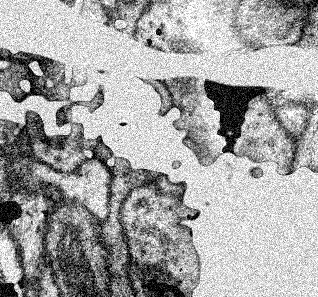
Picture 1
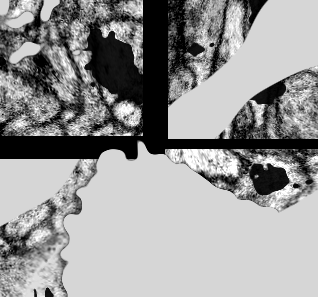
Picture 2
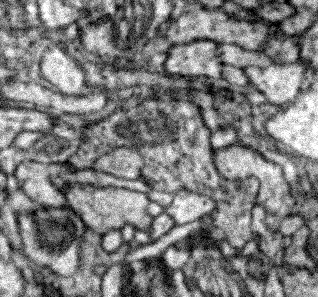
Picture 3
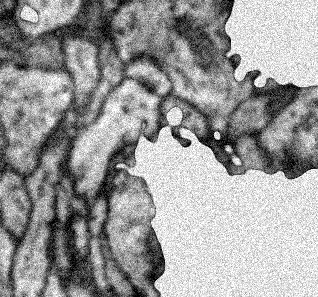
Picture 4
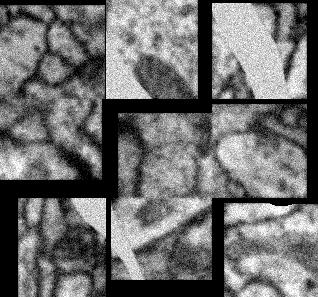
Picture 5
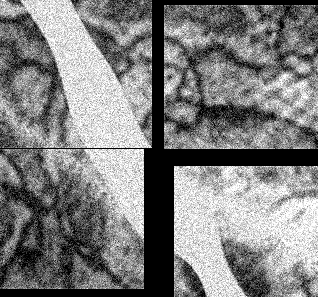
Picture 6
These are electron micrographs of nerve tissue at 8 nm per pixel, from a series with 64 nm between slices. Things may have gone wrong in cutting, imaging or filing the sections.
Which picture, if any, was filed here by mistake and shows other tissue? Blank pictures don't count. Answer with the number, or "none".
3

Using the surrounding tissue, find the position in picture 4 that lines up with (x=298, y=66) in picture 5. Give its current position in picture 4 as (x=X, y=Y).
(x=98, y=129)

